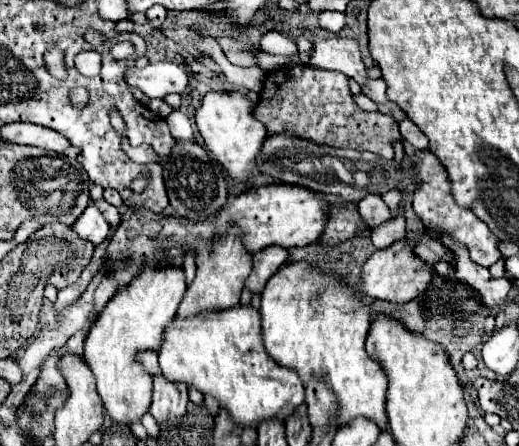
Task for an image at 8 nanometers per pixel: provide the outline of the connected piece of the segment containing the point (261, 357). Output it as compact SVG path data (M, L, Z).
M236 305L226 311L204 311L202 315L196 315L192 319L178 319L174 317L162 335L160 345L160 369L166 375L166 379L174 383L186 383L196 385L204 395L210 393L218 399L220 407L228 409L232 419L240 425L258 425L262 419L286 419L292 415L292 411L304 403L304 385L290 367L278 365L274 359L270 359L264 341L262 341L262 321L260 311L252 305Z

